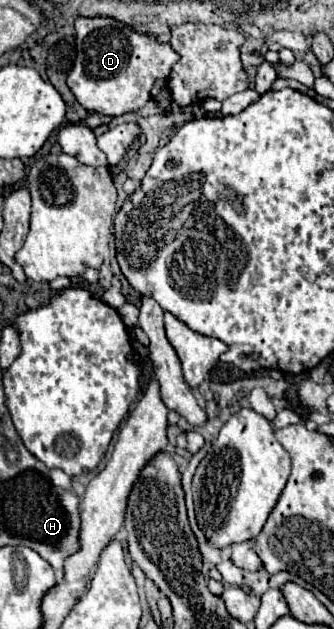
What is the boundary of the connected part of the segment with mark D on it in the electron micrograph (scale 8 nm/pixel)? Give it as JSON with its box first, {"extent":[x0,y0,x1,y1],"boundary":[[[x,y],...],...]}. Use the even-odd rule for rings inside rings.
{"extent":[67,19,177,115],"boundary":[[[77,19],[77,59],[73,65],[73,71],[67,77],[67,85],[81,107],[87,111],[95,111],[99,115],[123,115],[129,111],[141,109],[149,101],[151,87],[157,79],[167,79],[171,65],[177,61],[177,53],[169,45],[161,45],[155,41],[155,37],[137,35],[135,31],[129,31],[123,23],[117,23],[115,19]]]}

